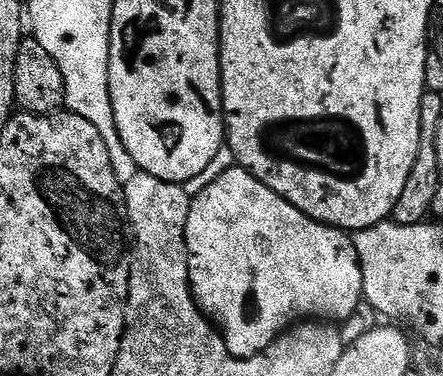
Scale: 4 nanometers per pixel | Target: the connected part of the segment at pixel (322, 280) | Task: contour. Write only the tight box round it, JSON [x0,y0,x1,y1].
[184,166,364,358]

